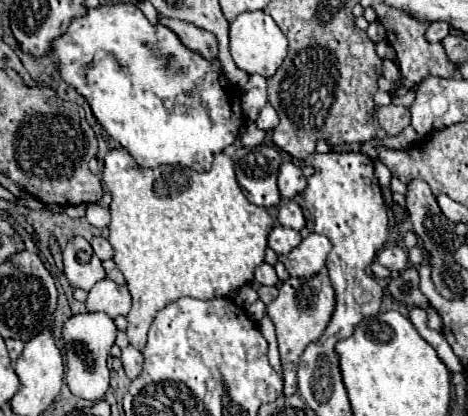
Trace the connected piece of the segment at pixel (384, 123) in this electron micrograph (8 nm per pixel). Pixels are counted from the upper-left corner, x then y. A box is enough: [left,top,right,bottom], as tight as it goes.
[377,105,411,135]

